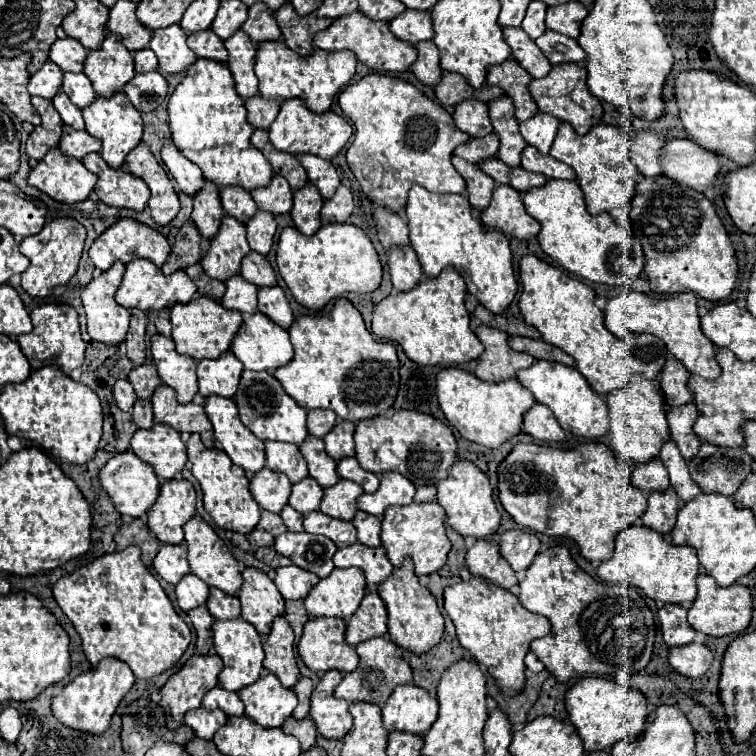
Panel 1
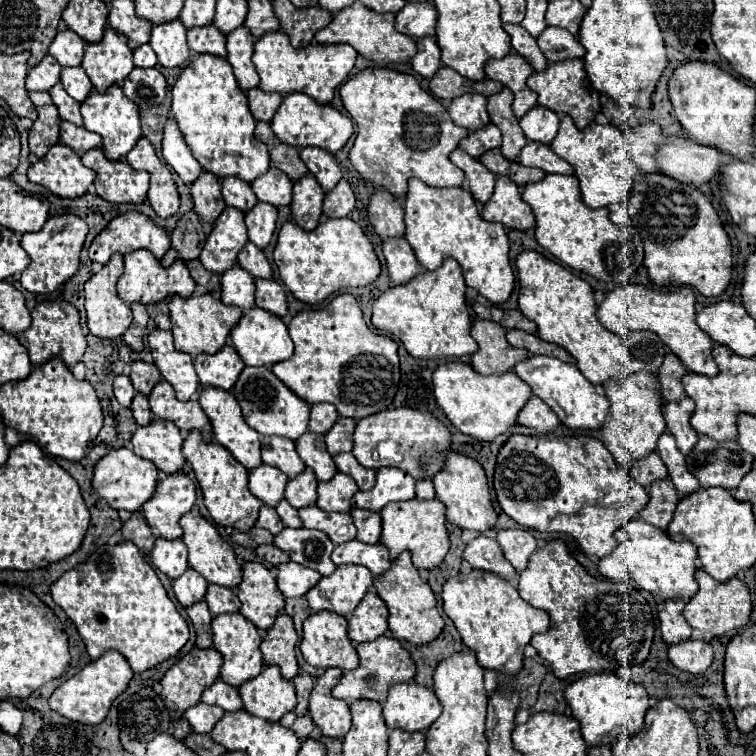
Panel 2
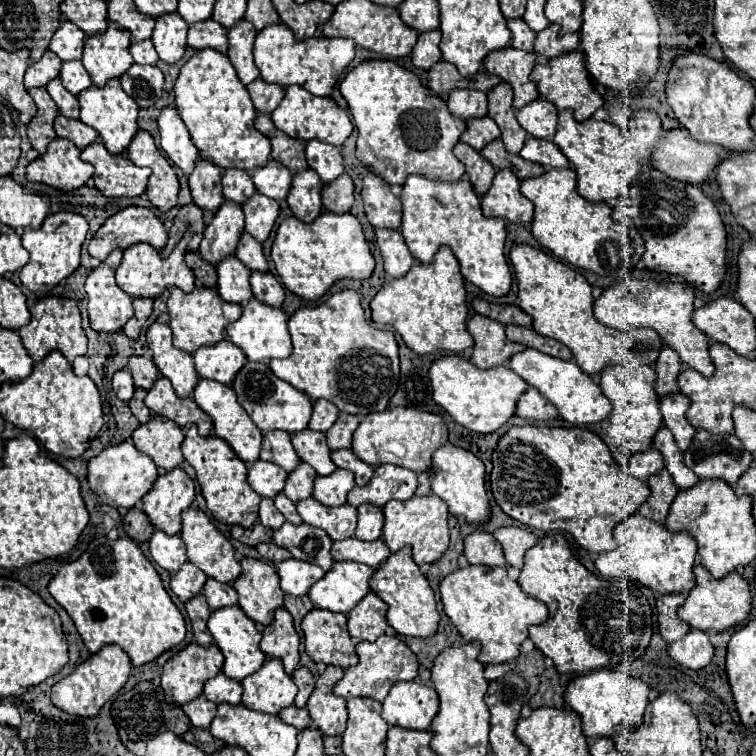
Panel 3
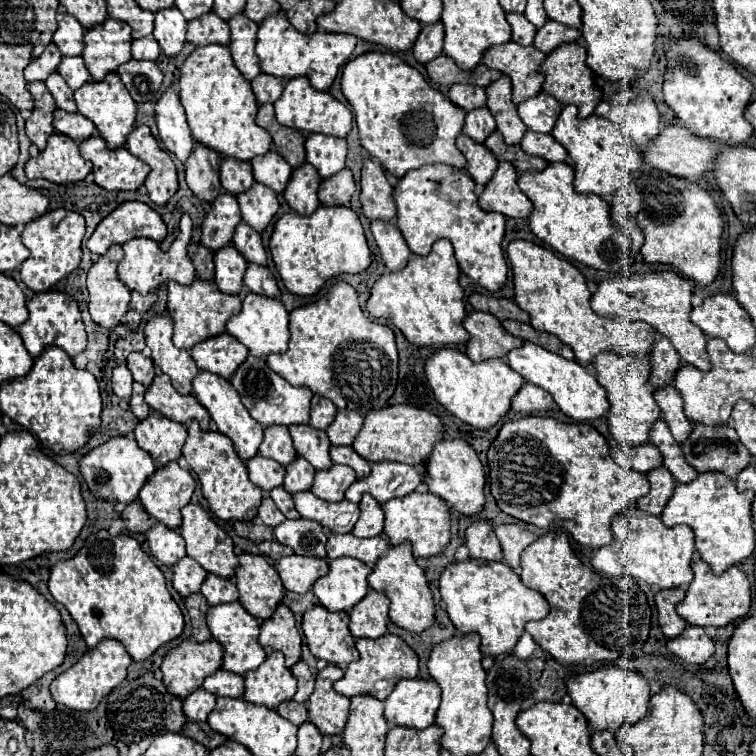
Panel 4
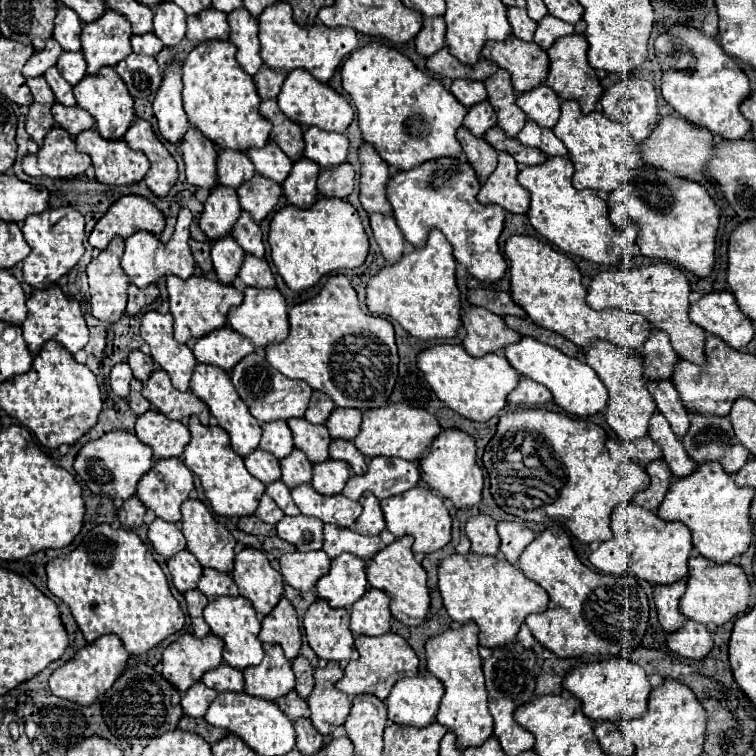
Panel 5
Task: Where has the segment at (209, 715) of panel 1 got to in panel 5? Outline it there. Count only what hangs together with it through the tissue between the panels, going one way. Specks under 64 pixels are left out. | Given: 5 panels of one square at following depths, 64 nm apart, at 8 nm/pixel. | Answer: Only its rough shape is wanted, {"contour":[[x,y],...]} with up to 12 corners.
{"contour":[[196,682],[182,696],[186,716],[202,718],[216,690]]}

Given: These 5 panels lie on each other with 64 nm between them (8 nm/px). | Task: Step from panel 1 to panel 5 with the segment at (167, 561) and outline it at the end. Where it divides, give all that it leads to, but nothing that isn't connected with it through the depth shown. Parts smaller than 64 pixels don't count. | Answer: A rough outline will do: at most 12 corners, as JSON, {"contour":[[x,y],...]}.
{"contour":[[160,518],[148,526],[148,540],[164,560],[186,548],[178,524]]}

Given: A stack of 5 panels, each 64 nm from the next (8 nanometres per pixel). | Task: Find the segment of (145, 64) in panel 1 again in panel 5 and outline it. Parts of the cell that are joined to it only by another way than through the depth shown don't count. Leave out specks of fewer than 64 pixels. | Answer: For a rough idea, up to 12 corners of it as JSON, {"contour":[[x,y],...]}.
{"contour":[[150,32],[132,36],[136,54],[156,56],[164,46]]}

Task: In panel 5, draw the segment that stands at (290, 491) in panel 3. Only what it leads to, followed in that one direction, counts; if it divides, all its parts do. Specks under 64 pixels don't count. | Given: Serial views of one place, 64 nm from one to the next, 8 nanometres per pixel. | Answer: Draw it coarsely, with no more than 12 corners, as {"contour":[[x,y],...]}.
{"contour":[[298,448],[280,460],[290,490],[310,484],[312,464]]}

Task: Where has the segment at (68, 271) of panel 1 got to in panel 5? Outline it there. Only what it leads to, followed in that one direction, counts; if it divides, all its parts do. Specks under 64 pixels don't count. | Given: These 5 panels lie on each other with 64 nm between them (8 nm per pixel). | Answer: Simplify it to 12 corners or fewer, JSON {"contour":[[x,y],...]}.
{"contour":[[74,208],[28,216],[22,278],[44,290],[84,254]]}

